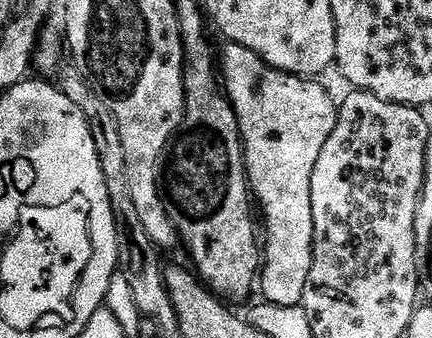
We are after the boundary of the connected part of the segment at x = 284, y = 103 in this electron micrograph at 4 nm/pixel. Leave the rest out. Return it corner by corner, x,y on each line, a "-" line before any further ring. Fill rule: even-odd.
226,43
225,48
225,76
223,72
223,88
227,93
229,100
233,103
233,109
237,115
237,121
241,127
241,143
245,154
245,174
254,197
261,199
261,204
265,207
265,222
269,226
269,241
263,244
263,267
259,272
259,288
266,301
270,304
279,304
282,307
295,307
300,305
304,297
305,288
308,286
308,275
311,271
311,258
313,256
313,220
312,220
312,202
311,202
311,176
312,170
319,159
319,154
327,146
328,139
331,138
332,131
335,130
338,116
338,101
333,101
329,97
329,92
318,81
313,78
302,78
293,75
291,72
280,72
278,68
263,59
259,54
247,50
242,44
-
281,280
285,280
285,288
289,292
281,292

